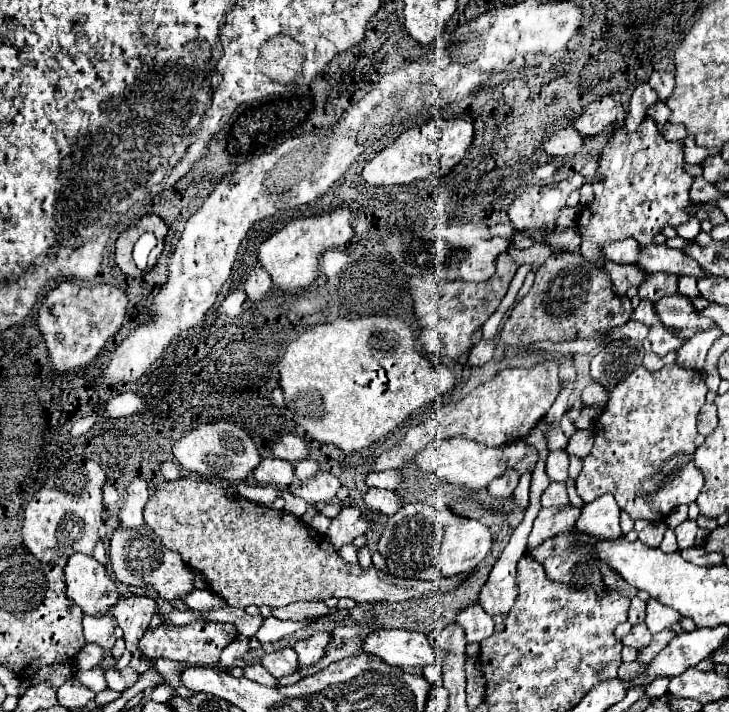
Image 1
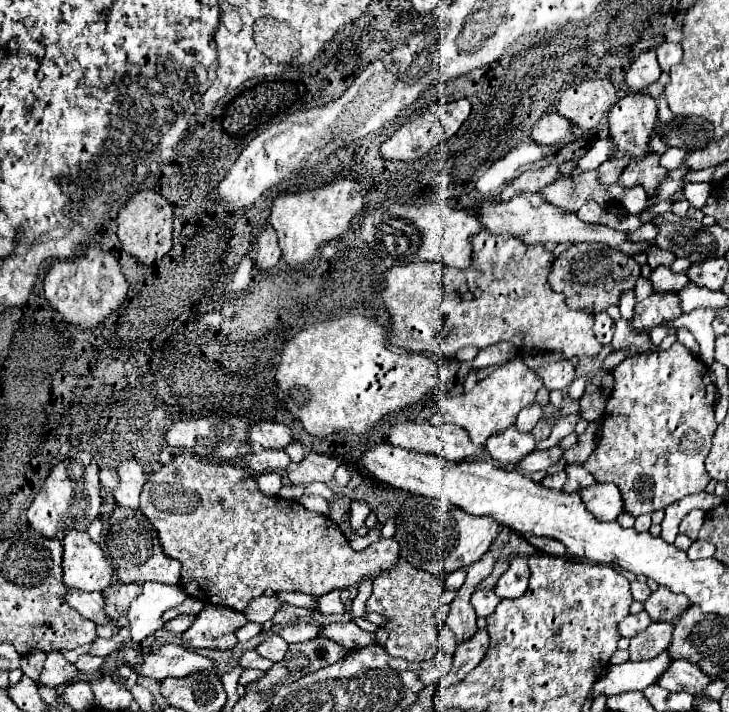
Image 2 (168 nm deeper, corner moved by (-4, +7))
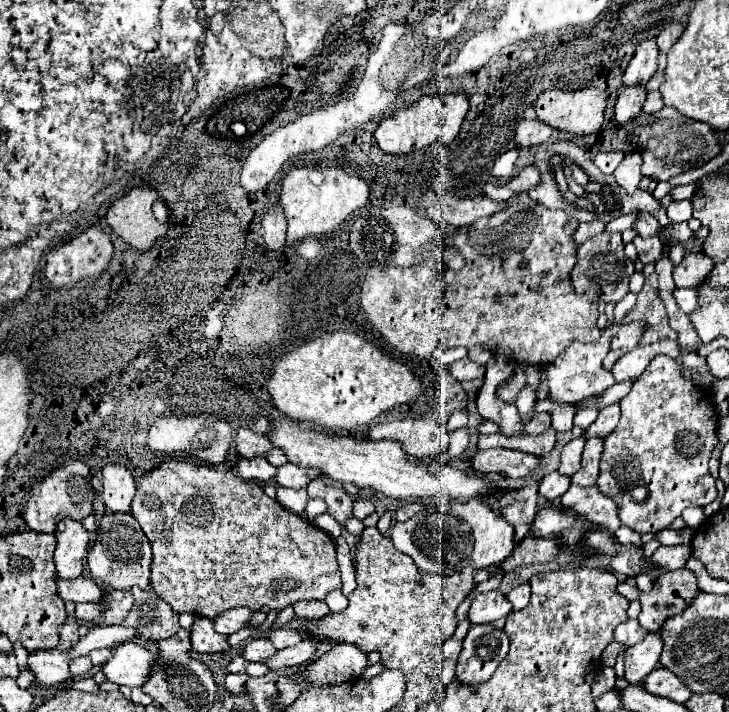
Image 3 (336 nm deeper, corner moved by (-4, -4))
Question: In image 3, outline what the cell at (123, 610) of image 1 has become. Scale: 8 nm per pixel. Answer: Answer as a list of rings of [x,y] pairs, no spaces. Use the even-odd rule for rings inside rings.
[[[104,586],[102,594],[104,596],[98,604],[76,604],[76,616],[84,622],[92,622],[94,626],[120,624],[134,604],[132,592]]]

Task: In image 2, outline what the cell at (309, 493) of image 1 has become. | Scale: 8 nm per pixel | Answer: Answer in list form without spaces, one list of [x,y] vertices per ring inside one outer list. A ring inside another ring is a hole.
[[[310,451],[296,469],[292,467],[292,471],[288,471],[288,479],[292,481],[292,485],[310,485],[316,481],[328,485],[338,465],[338,459]]]

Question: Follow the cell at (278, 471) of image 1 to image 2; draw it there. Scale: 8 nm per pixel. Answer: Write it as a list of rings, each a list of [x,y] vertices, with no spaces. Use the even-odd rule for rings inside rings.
[[[258,449],[250,457],[250,469],[260,475],[268,471],[284,471],[290,465],[290,457],[284,451],[274,451],[274,449]]]

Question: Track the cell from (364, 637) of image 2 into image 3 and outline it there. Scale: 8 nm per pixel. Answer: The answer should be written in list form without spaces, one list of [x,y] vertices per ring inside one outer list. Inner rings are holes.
[[[302,640],[296,646],[290,648],[282,648],[278,650],[274,656],[270,656],[270,660],[266,660],[264,664],[268,666],[268,670],[280,670],[286,666],[298,666],[306,660],[310,660],[314,656],[314,652],[318,650],[318,642],[316,640]]]

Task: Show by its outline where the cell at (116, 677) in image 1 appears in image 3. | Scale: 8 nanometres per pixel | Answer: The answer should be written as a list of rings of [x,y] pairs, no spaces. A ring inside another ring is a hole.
[[[88,656],[74,658],[74,660],[70,662],[70,674],[72,674],[72,676],[82,676],[82,674],[86,676],[90,670],[92,670],[92,662],[90,662]]]

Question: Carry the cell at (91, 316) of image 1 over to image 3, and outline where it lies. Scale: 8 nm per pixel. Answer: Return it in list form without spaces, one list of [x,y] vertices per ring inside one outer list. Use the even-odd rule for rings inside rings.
[[[92,226],[92,228],[84,230],[84,232],[80,232],[78,236],[74,236],[72,240],[62,242],[60,246],[56,246],[56,248],[52,248],[48,252],[48,262],[46,262],[46,268],[44,268],[46,278],[56,288],[70,288],[80,280],[98,278],[106,270],[106,266],[108,266],[108,262],[112,258],[112,252],[114,252],[114,248],[112,248],[110,234],[104,232],[102,228]]]

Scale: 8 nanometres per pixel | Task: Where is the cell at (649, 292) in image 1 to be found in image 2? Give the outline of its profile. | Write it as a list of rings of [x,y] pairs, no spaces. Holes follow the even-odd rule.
[[[654,249],[648,253],[648,265],[650,269],[658,269],[658,267],[670,267],[674,263],[674,255],[670,251],[662,251],[662,249]]]

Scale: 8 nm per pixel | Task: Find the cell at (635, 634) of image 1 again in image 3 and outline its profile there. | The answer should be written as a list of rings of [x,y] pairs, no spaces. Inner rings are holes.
[[[626,620],[614,630],[614,640],[618,640],[624,646],[632,646],[640,642],[648,632],[638,624],[638,620]]]

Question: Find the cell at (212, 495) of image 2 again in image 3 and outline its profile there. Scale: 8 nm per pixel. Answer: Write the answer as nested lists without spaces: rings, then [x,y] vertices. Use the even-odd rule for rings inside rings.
[[[170,456],[162,464],[162,468],[154,468],[150,472],[132,472],[132,474],[136,478],[136,488],[138,488],[136,494],[138,496],[132,500],[130,512],[138,520],[140,528],[144,530],[144,534],[148,536],[148,540],[152,544],[150,584],[158,592],[158,596],[164,598],[172,606],[172,610],[176,614],[190,612],[190,614],[196,614],[196,616],[212,618],[212,616],[218,616],[220,612],[224,612],[228,608],[236,608],[236,606],[250,608],[252,612],[258,612],[264,606],[268,606],[272,610],[282,610],[282,608],[286,608],[290,604],[296,604],[298,600],[324,600],[328,592],[340,588],[340,570],[338,570],[336,546],[334,546],[332,538],[326,532],[322,532],[320,528],[316,528],[314,524],[308,524],[298,514],[282,508],[274,498],[268,498],[260,484],[242,480],[236,474],[236,470],[232,470],[232,468],[226,470],[226,462],[224,464],[202,464],[202,462],[188,460],[188,456]]]

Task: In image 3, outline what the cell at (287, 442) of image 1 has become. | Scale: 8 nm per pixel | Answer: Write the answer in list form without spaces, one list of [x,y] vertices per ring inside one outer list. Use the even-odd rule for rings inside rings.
[[[238,428],[236,438],[234,438],[234,446],[240,452],[240,456],[244,458],[252,458],[258,454],[266,454],[272,448],[272,442],[266,436],[256,434],[254,430],[248,428]]]

